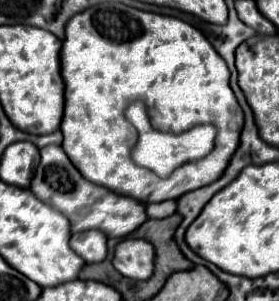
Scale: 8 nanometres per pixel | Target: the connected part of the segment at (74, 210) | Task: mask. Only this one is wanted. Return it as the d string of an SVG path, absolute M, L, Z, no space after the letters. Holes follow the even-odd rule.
M47 145L41 149L41 163L35 171L35 177L31 181L31 191L41 199L43 203L55 207L71 221L71 231L81 233L89 229L99 229L107 237L127 237L135 229L139 229L149 217L145 211L145 205L137 199L117 195L101 185L95 185L87 181L75 165L69 161L61 145ZM81 209L87 209L87 213L81 213Z

